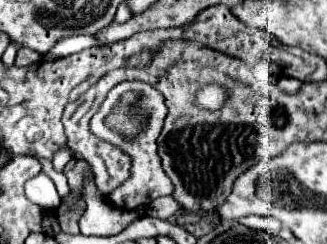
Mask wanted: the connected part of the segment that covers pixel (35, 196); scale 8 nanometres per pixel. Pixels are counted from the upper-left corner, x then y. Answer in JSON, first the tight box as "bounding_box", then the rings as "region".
{"bounding_box":[25,172,61,208],"region":[[[43,172],[25,182],[25,196],[42,208],[57,208],[61,202],[54,182]]]}

